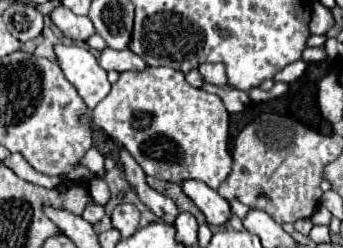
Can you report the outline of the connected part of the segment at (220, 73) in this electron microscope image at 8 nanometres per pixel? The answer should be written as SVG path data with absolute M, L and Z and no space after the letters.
M206 63L206 65L200 65L198 67L200 75L204 77L206 83L212 83L212 85L226 85L226 69L224 65L218 65L218 63Z

